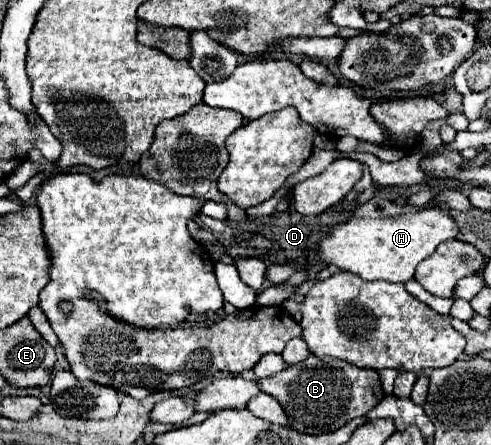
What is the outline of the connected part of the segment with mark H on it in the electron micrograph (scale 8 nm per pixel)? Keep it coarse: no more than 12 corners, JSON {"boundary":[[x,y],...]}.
{"boundary":[[438,207],[350,217],[320,241],[326,265],[406,283],[458,225]]}

